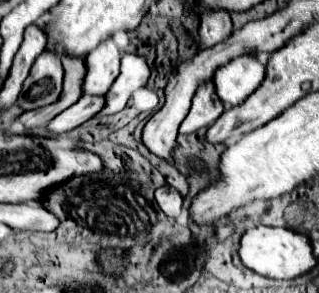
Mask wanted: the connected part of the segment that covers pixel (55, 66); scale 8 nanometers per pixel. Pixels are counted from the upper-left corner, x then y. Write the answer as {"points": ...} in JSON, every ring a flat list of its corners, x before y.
{"points":[[43,51,33,67,29,77,23,83,23,91,17,99,17,105,25,111,45,107,59,99,63,85,63,65,57,53]]}

